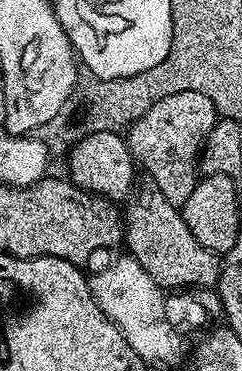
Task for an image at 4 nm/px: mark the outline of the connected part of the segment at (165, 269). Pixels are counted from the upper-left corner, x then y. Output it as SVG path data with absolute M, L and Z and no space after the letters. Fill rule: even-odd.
M148 185L137 190L131 198L133 203L123 210L123 242L126 247L129 245L128 253L139 260L147 276L163 288L216 287L221 276L218 255L203 248L203 244L191 236L191 228L187 228L180 209L172 206L156 185Z

